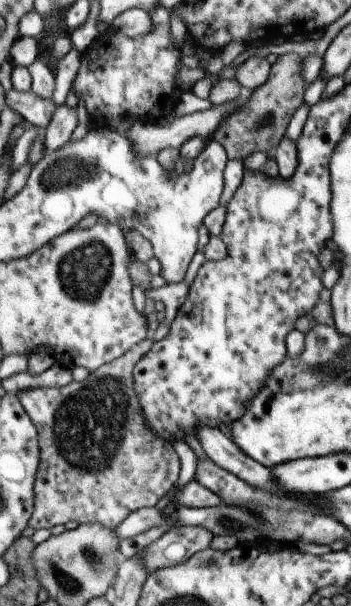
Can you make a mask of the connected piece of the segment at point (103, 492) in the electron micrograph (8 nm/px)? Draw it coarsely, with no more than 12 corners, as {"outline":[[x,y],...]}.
{"outline":[[144,338],[17,392],[37,433],[30,529],[115,528],[175,487],[133,390]]}

